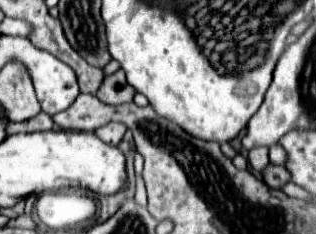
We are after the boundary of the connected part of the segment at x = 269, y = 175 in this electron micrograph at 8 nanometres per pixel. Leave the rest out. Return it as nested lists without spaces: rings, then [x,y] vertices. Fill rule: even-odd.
[[[268,164],[264,170],[262,170],[262,178],[264,182],[270,186],[270,188],[282,188],[282,184],[288,182],[288,172],[282,168],[282,166],[276,166],[276,164]]]

